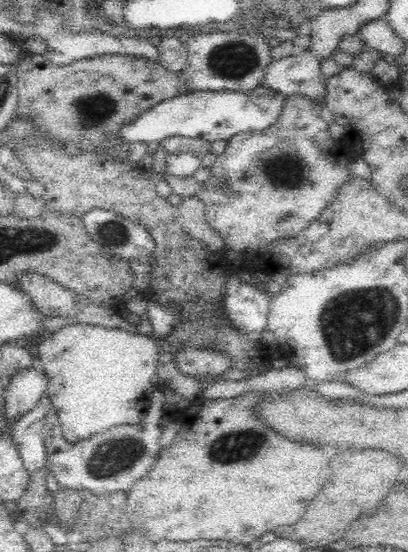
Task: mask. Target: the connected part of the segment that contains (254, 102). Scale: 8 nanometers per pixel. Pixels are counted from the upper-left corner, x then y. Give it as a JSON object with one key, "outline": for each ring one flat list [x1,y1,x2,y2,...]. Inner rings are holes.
{"outline":[[259,86,251,92,187,91,175,98,163,100,126,125,120,136,127,147,131,143,161,142,170,137,181,136,201,139,209,144,215,140,229,140,235,134,263,131,278,119,288,96]]}

